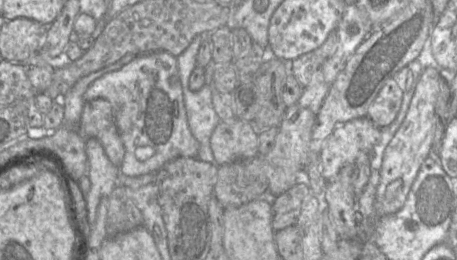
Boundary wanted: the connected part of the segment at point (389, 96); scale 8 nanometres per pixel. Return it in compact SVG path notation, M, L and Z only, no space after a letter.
M389 79L370 105L367 117L379 128L390 125L401 108L402 96L396 81Z

